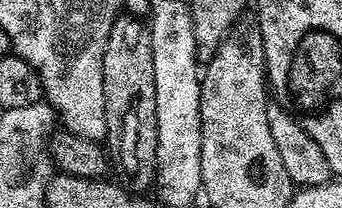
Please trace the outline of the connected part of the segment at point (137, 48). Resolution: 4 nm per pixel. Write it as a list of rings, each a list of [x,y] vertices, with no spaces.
[[[121,16],[109,32],[109,44],[105,44],[103,61],[105,84],[105,120],[107,121],[106,149],[110,161],[119,169],[118,177],[132,191],[143,192],[155,181],[155,157],[157,156],[157,88],[153,84],[153,48],[148,23],[139,16]]]

